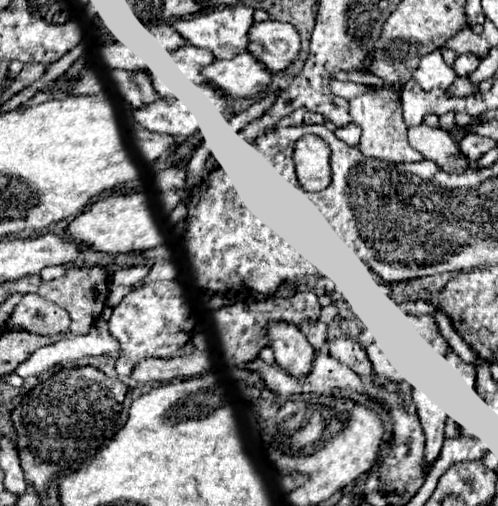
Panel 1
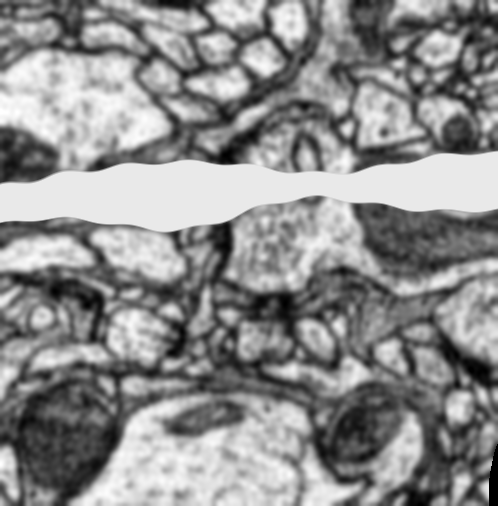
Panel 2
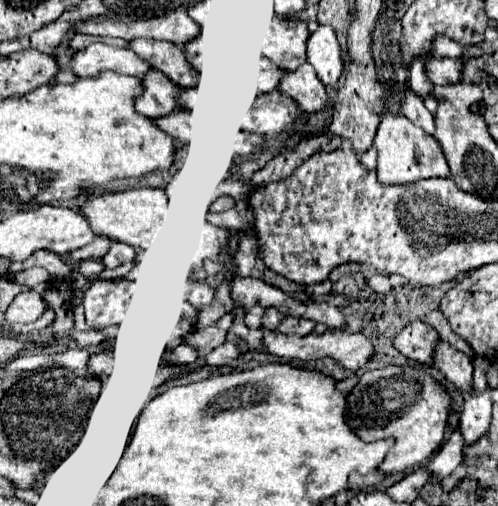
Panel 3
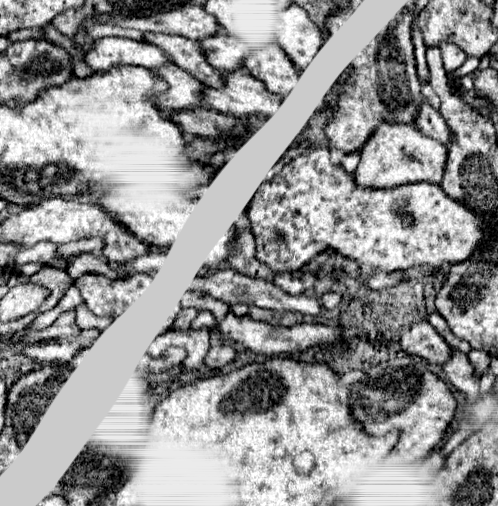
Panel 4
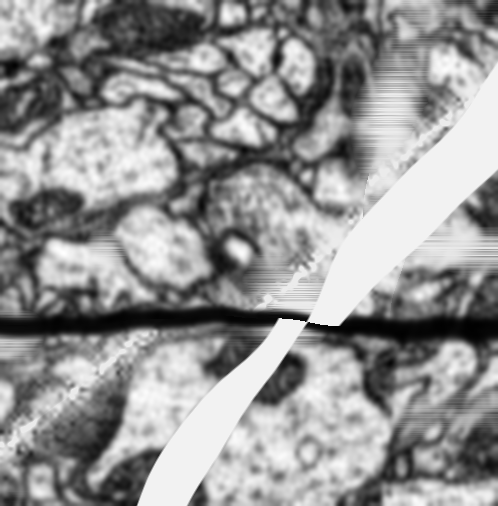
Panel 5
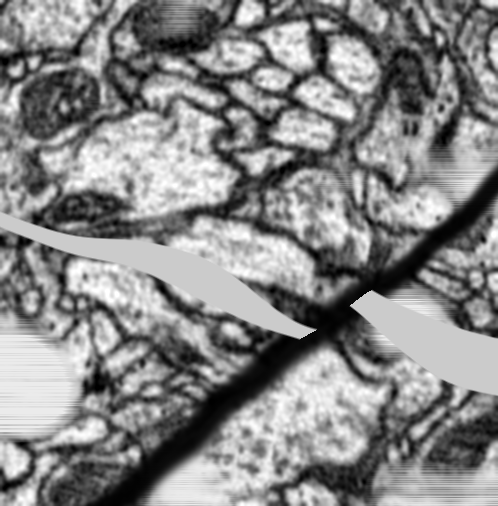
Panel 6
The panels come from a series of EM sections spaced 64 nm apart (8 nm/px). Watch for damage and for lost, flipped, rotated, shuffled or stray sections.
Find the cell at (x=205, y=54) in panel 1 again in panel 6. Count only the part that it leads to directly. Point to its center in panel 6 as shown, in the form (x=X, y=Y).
(x=269, y=78)

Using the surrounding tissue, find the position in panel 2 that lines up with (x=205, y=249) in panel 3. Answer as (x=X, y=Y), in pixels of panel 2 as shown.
(x=187, y=275)

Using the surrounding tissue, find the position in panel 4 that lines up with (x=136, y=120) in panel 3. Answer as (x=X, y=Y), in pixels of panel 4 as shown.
(x=135, y=112)

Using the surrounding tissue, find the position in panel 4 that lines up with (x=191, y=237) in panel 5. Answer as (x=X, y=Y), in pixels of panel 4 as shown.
(x=235, y=230)

